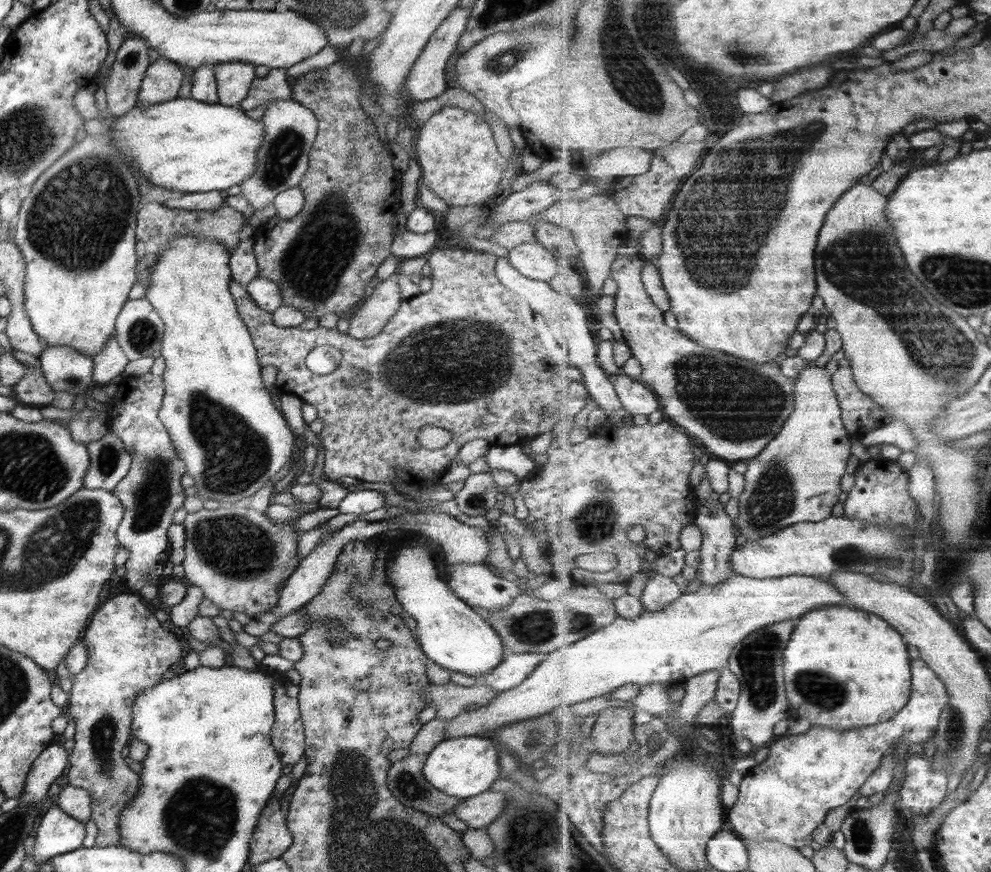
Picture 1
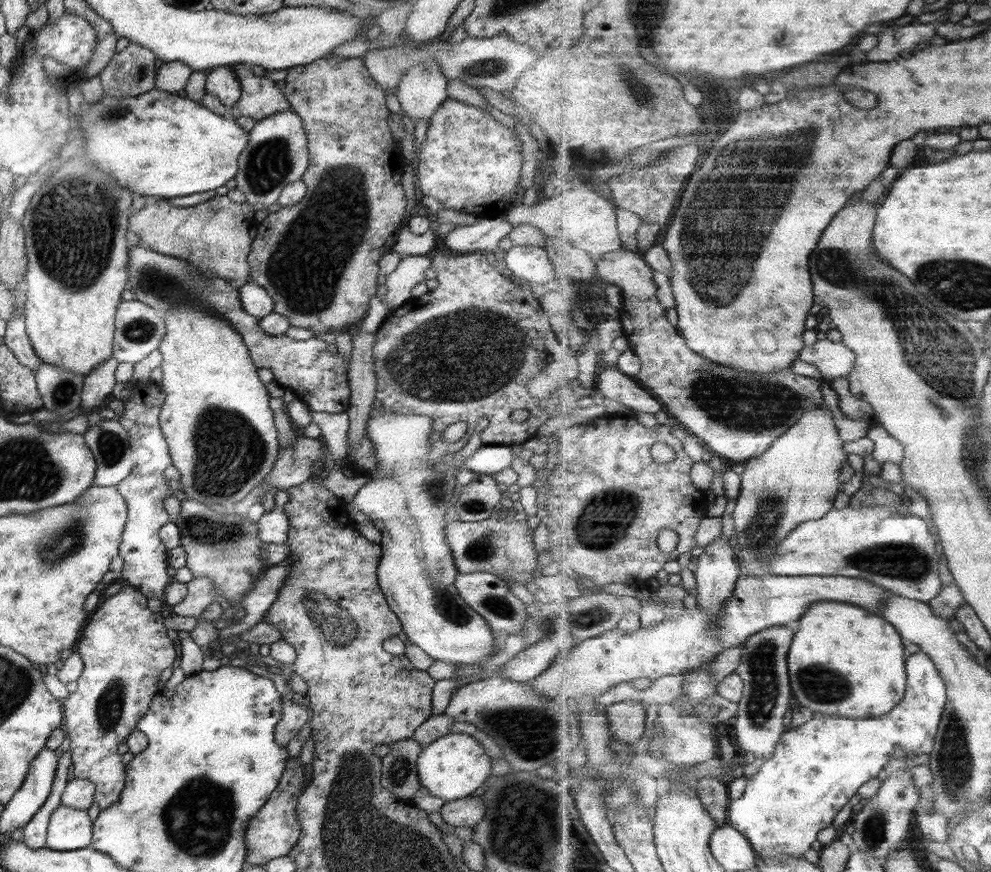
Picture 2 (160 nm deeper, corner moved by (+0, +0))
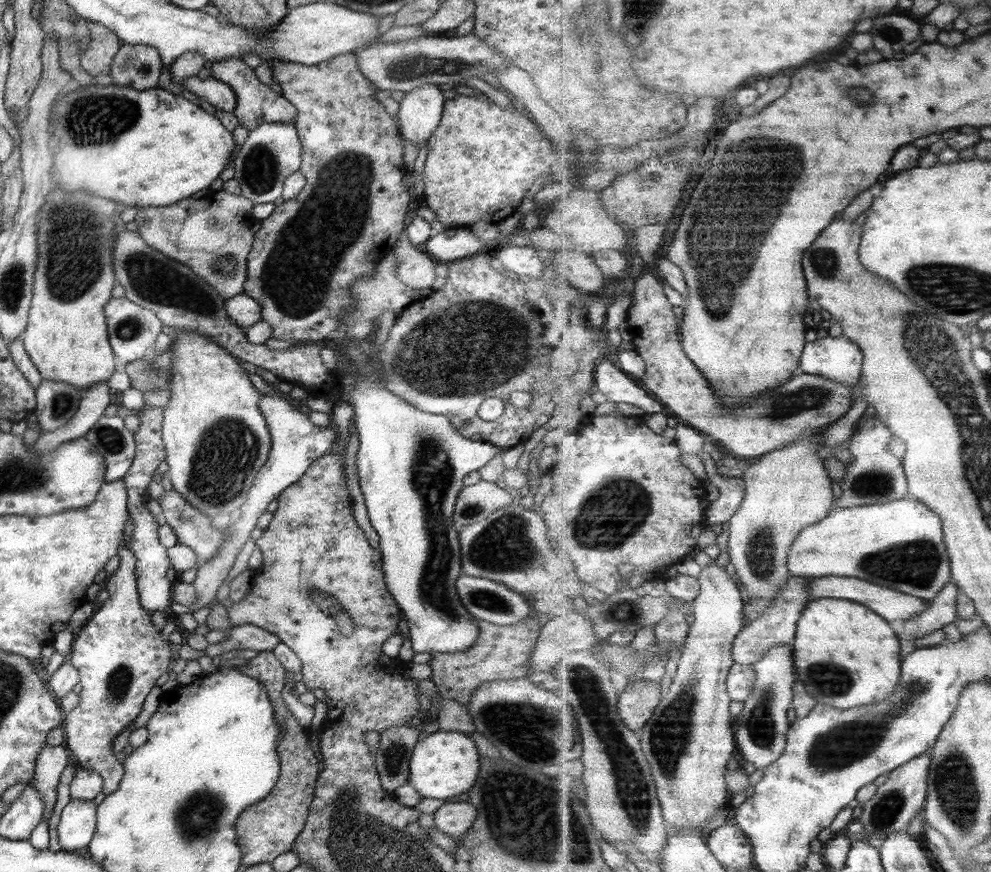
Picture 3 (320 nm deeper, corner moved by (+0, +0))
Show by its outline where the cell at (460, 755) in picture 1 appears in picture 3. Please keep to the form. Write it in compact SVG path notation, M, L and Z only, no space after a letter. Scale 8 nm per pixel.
M437 731L420 737L415 743L408 762L408 780L421 796L444 802L446 799L467 792L480 769L479 755L469 737L455 731Z

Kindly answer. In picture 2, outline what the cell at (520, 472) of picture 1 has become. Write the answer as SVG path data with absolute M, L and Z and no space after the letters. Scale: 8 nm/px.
M383 410L369 412L366 428L367 439L375 449L376 465L373 474L366 474L367 482L361 486L351 500L351 506L360 510L371 524L381 533L381 558L376 568L377 584L385 597L388 607L399 619L402 631L413 646L421 648L433 660L442 660L454 665L468 665L483 660L495 648L495 641L488 624L473 612L458 595L454 580L458 570L455 568L451 550L445 544L445 510L453 505L455 495L455 473L469 470L475 474L493 476L503 468L509 468L513 459L511 448L500 445L481 445L471 456L466 456L455 466L449 466L450 454L443 454L432 461L424 461L429 455L431 420L427 416L391 414Z

